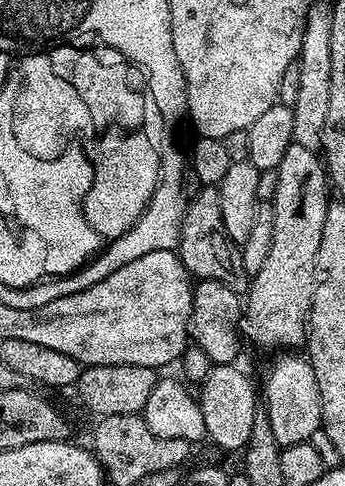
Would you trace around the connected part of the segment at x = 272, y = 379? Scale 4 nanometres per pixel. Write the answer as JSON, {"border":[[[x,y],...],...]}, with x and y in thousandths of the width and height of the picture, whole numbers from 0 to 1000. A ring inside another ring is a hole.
{"border":[[[820,726],[774,763],[774,782],[757,788],[757,821],[780,850],[780,874],[812,922],[901,905],[936,877],[930,809],[919,800],[919,776],[901,757],[899,739],[867,726]]]}

